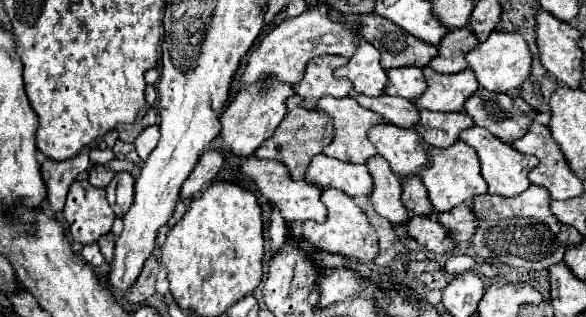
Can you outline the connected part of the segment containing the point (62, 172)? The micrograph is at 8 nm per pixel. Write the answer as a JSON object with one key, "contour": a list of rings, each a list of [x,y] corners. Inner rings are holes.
{"contour":[[[85,146],[75,158],[61,160],[61,162],[45,158],[45,162],[41,164],[41,174],[47,186],[47,202],[53,212],[63,210],[67,190],[73,184],[75,176],[93,168],[89,160],[89,152],[91,152],[91,146]]]}

